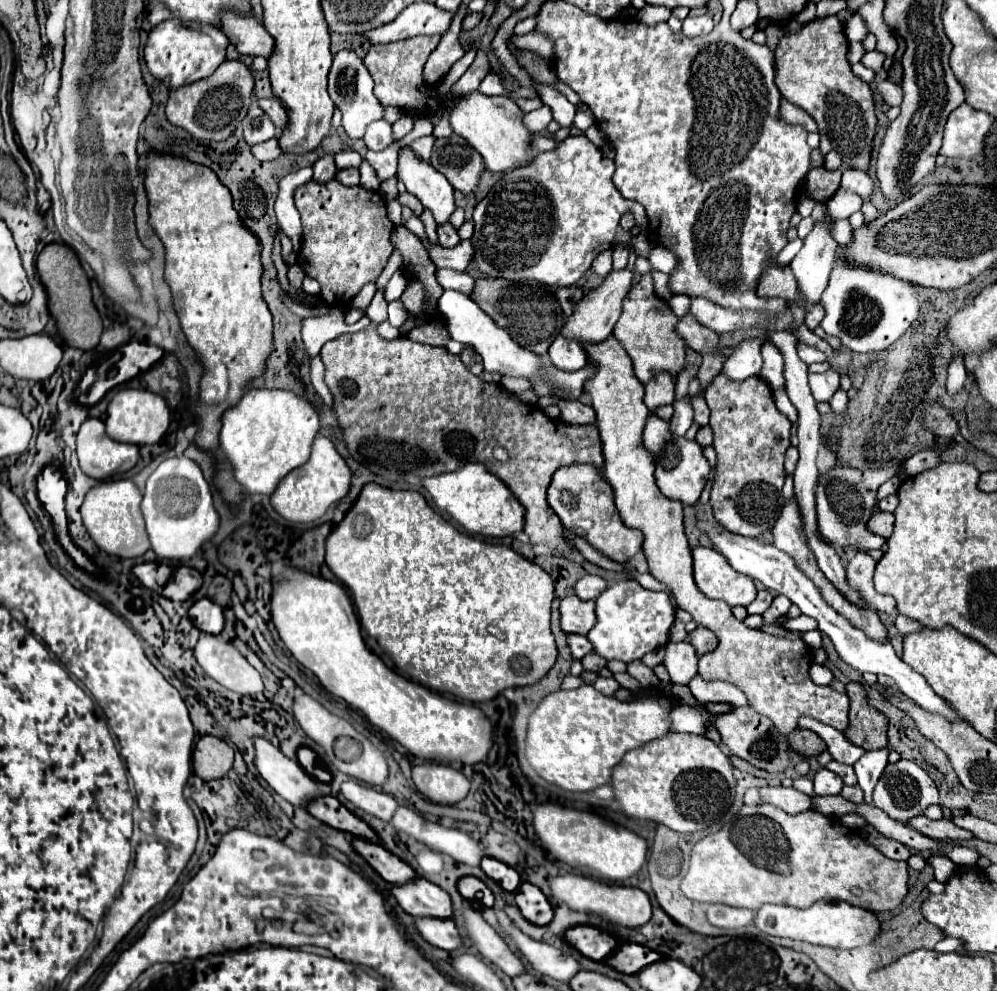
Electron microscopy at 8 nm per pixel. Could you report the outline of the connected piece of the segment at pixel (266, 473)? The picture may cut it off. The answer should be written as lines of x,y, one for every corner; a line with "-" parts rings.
249,389
243,399
221,417
219,453
229,463
235,481
247,493
271,495
277,483
309,459
311,443
319,431
313,405
283,389

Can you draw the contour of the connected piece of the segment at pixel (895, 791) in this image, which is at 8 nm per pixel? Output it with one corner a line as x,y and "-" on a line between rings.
901,759
899,763
889,763
887,771
883,771
883,775
873,791
873,803
881,811
885,811
891,819
905,823
907,819
921,815
929,805
933,805
933,803
939,805
939,791
935,787
933,779
917,763

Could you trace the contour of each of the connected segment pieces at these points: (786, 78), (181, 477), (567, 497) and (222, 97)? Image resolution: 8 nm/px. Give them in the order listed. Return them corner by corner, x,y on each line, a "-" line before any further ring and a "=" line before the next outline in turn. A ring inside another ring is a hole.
837,17
809,21
799,33
785,35
779,41
775,51
775,85
789,103
797,105
817,121
819,133
829,137
833,149
843,157
847,167
867,173
877,131
875,99
869,85
853,75
847,51
849,41
845,37
845,27
=
169,457
155,469
145,485
141,511
147,523
151,549
165,561
195,557
201,545
219,531
219,513
213,507
211,487
201,467
187,457
=
589,465
561,467
551,479
551,485
547,489
547,501
551,509
559,515
565,529
583,537
591,547
595,547
605,557
617,563
625,563
637,551
641,551
643,533
637,529
625,527
625,523
621,521
615,509
611,485
599,475
595,467
589,467
-
611,555
631,555
631,557
611,557
=
223,61
213,75
179,89
171,89
169,103
167,103
167,121
171,125
183,127
195,139
225,141
235,131
235,127
245,119
251,103
253,87
255,87
255,79
245,63

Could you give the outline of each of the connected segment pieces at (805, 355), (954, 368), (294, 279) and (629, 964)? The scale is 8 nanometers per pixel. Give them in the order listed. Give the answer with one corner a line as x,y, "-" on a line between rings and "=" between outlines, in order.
799,343
797,351
799,351
799,357
801,357
807,365
809,365
809,363
817,363
817,361
825,361
825,355
823,355
819,349
815,349
815,347
809,347
809,345
=
957,355
953,359
953,363
949,365
949,375
947,375
947,393
957,393
967,379
967,371
965,371
965,357
=
295,264
288,268
287,277
289,283
296,290
302,290
302,281
305,275
304,269
299,264
=
623,943
605,961
609,965
613,965
613,969
617,969
617,971
633,975
633,973
641,971
645,965
655,963
657,959
661,959
661,955
655,953
655,951
651,951
649,947
643,947
643,945
637,945
637,943

